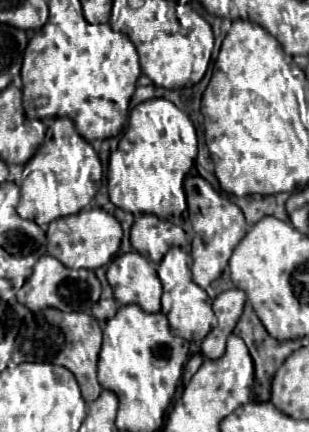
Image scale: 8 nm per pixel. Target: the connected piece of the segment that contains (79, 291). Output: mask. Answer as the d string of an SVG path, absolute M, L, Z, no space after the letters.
M43 255L35 267L33 267L33 275L25 281L25 285L19 289L17 299L27 305L31 311L41 311L47 307L55 307L59 311L85 311L87 315L91 313L93 303L99 301L101 295L101 283L95 277L93 271L89 269L69 269L63 263L59 263L57 259L53 259L51 255Z

